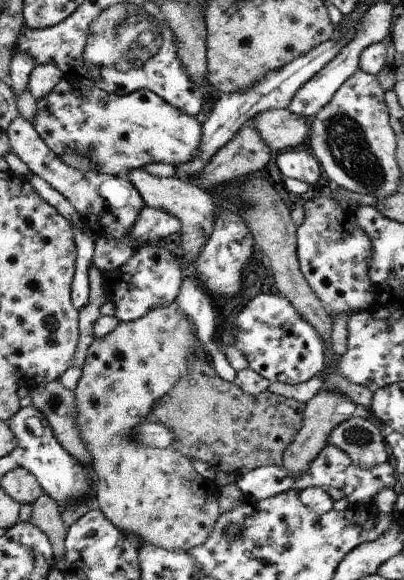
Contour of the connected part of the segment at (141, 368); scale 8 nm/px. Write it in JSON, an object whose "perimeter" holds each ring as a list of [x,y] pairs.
{"perimeter":[[[173,303],[173,305],[168,305],[168,307],[166,307],[166,305],[164,305],[164,307],[154,307],[154,309],[150,309],[144,317],[129,321],[128,323],[120,322],[112,332],[92,342],[92,345],[87,349],[82,367],[82,375],[74,391],[76,397],[76,419],[78,419],[78,421],[76,421],[76,427],[78,427],[80,435],[82,435],[84,445],[87,445],[93,453],[91,465],[95,483],[95,506],[102,510],[104,517],[126,536],[134,535],[134,537],[140,537],[140,539],[142,539],[142,544],[153,545],[167,549],[168,551],[180,553],[186,553],[190,551],[190,549],[198,547],[198,545],[202,545],[206,539],[208,539],[208,535],[212,533],[214,525],[218,523],[218,517],[223,514],[222,509],[220,509],[218,495],[216,494],[218,487],[215,483],[207,481],[207,479],[198,473],[190,462],[190,458],[186,457],[185,454],[178,453],[177,449],[172,449],[170,446],[162,449],[158,449],[158,447],[137,446],[128,439],[128,435],[130,431],[132,431],[132,427],[136,427],[139,422],[144,422],[143,420],[150,415],[154,403],[156,403],[158,399],[162,399],[162,397],[188,373],[188,363],[192,361],[192,357],[195,357],[194,349],[196,349],[198,345],[200,345],[200,341],[198,341],[198,337],[196,337],[193,323],[178,305]]]}

